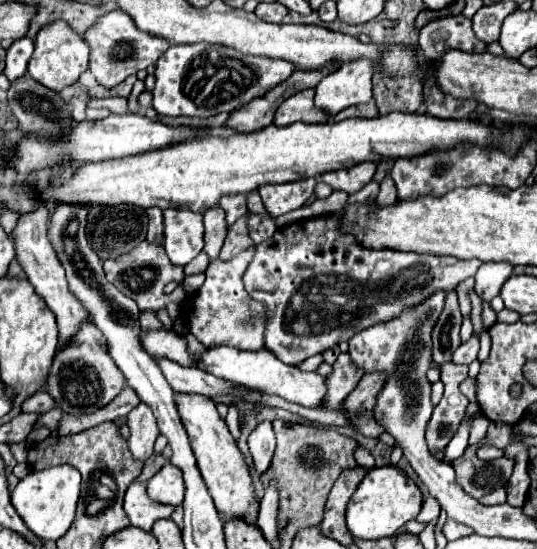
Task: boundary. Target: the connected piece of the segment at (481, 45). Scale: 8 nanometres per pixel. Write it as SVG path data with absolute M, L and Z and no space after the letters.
M448 16L426 24L420 30L420 48L428 64L438 64L446 50L486 52L486 42L478 40L472 30L472 20L466 16Z

